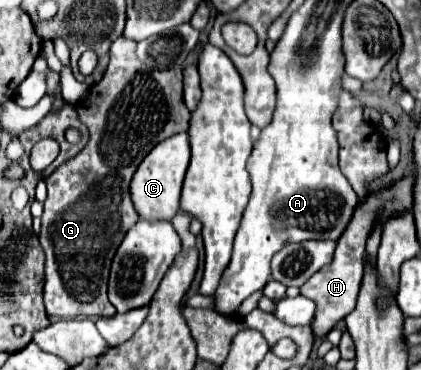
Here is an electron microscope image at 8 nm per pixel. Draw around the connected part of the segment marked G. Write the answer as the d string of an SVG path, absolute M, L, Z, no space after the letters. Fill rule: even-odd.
M120 37L111 44L104 78L88 90L88 96L78 106L78 116L90 130L90 142L76 158L68 160L46 178L48 198L44 202L40 246L46 254L44 306L48 314L52 312L50 316L74 318L116 314L116 308L106 296L110 264L124 234L140 218L130 198L130 180L144 156L158 142L178 134L180 130L186 132L190 124L190 112L182 100L182 68L174 66L168 70L150 70L138 62L135 52L136 42L129 39Z

